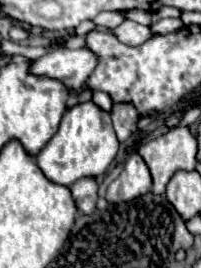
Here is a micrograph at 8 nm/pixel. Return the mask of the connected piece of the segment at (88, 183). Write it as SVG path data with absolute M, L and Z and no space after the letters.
M85 176L85 178L79 178L77 182L73 182L73 186L69 186L69 188L73 192L77 208L83 214L91 214L97 204L97 180L93 176Z

